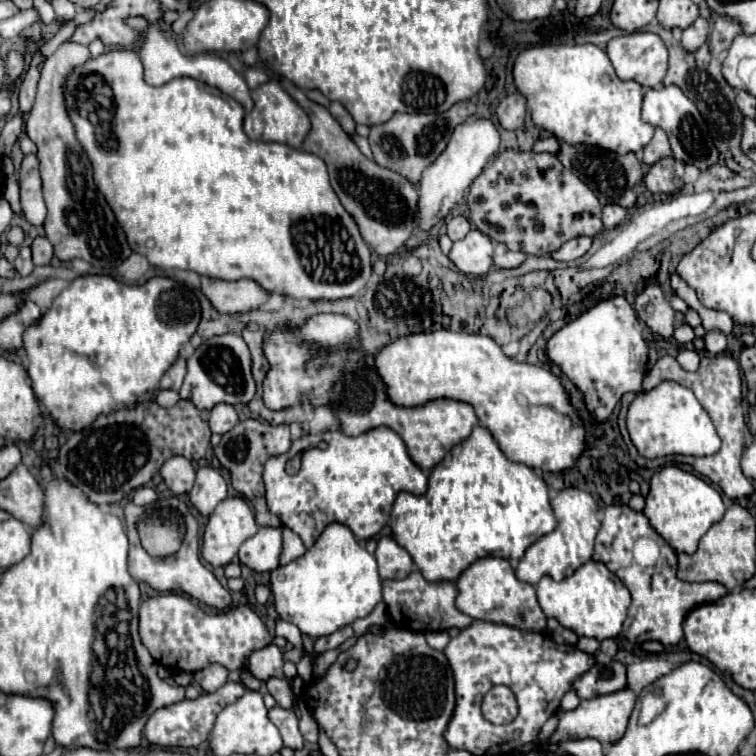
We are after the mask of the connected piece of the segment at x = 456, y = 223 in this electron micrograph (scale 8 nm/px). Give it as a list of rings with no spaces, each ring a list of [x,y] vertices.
[[[458,215],[458,217],[450,217],[450,219],[446,221],[446,233],[448,233],[448,237],[450,237],[452,241],[464,239],[466,233],[468,233],[470,229],[472,229],[472,227],[470,227],[468,219],[462,217],[462,215]]]

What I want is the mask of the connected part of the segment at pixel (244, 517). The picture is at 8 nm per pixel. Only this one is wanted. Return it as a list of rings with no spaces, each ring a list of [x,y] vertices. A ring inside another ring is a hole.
[[[226,497],[216,511],[210,515],[210,521],[204,531],[202,557],[212,565],[228,565],[238,553],[240,545],[256,535],[258,525],[250,505],[242,497]]]

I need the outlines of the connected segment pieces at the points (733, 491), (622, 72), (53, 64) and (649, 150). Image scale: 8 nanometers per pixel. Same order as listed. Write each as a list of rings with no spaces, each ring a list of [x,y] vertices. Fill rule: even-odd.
[[[664,355],[646,373],[642,389],[650,391],[656,385],[660,385],[660,381],[666,381],[666,379],[678,381],[680,385],[684,385],[684,387],[688,387],[688,389],[692,389],[696,393],[700,405],[708,411],[708,415],[710,415],[710,419],[712,419],[712,423],[714,423],[714,427],[716,427],[716,431],[718,431],[718,435],[722,439],[722,447],[720,447],[718,453],[714,453],[710,457],[690,457],[690,465],[698,473],[708,477],[712,483],[720,485],[722,491],[730,499],[740,499],[740,497],[750,495],[752,493],[752,483],[740,471],[740,458],[745,444],[744,435],[748,432],[748,428],[742,405],[742,379],[740,379],[738,361],[728,357],[728,355],[712,355],[712,357],[708,355],[708,357],[702,357],[698,371],[688,373],[678,365],[678,361],[674,357]]]
[[[638,31],[638,33],[630,33],[630,35],[622,35],[622,37],[614,37],[608,43],[606,49],[616,75],[624,81],[634,79],[638,81],[642,87],[656,87],[662,83],[666,71],[668,71],[668,49],[666,43],[662,41],[660,35],[656,33],[646,33],[646,31]]]
[[[64,41],[52,57],[46,59],[40,81],[36,103],[26,119],[26,133],[38,145],[38,159],[40,159],[40,173],[44,185],[44,201],[48,207],[48,217],[44,221],[46,237],[54,245],[54,255],[60,261],[70,259],[84,259],[90,265],[98,265],[104,271],[116,269],[124,259],[130,257],[130,247],[126,243],[126,235],[122,227],[116,223],[112,209],[108,207],[106,199],[94,185],[92,179],[92,165],[86,157],[86,151],[80,147],[74,125],[68,119],[64,107],[64,81],[74,65],[86,63],[90,51],[86,45]]]
[[[656,127],[654,139],[644,147],[644,157],[642,157],[642,161],[648,163],[648,165],[652,165],[652,163],[660,161],[662,157],[670,157],[670,155],[672,155],[672,151],[670,151],[668,137],[666,137],[666,133],[664,133],[660,127]]]

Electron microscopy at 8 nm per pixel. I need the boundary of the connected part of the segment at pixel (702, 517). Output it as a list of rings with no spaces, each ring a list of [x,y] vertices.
[[[675,465],[665,466],[654,474],[644,507],[644,515],[676,553],[694,553],[700,537],[724,517],[724,511],[722,497],[712,485]]]

